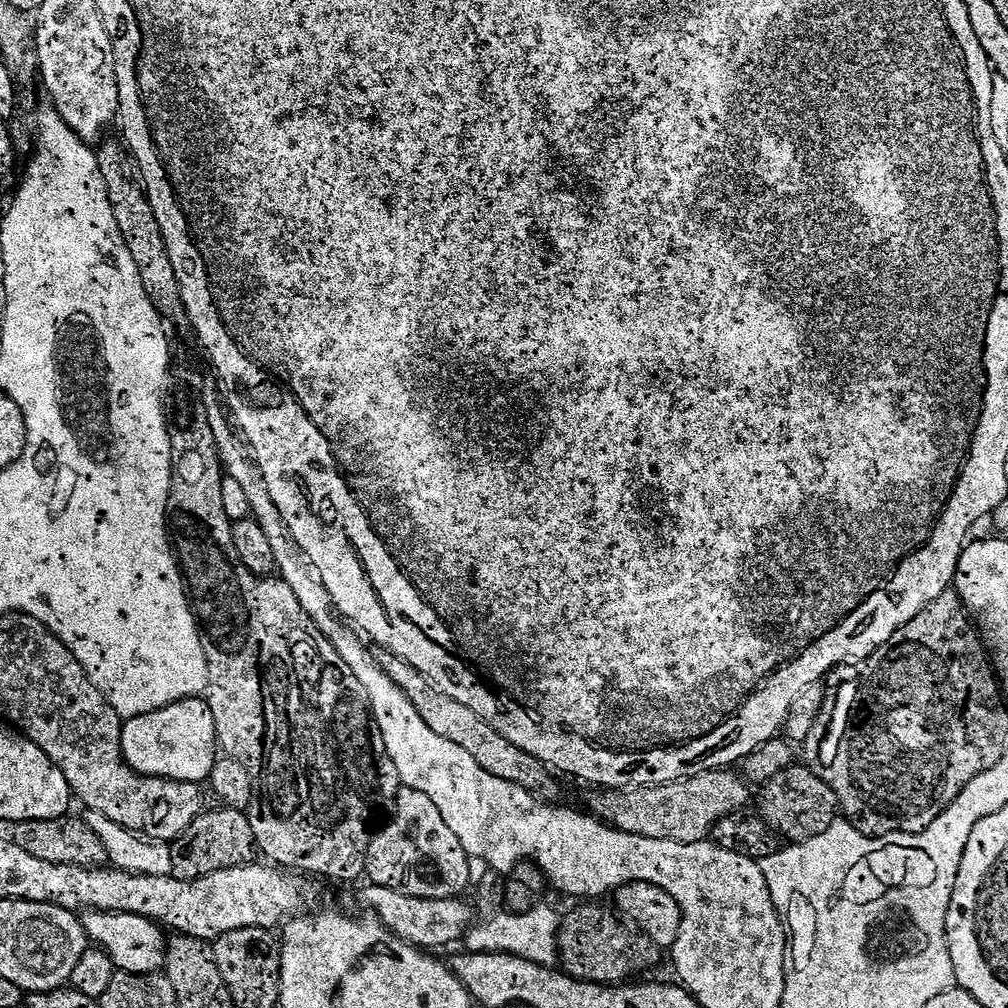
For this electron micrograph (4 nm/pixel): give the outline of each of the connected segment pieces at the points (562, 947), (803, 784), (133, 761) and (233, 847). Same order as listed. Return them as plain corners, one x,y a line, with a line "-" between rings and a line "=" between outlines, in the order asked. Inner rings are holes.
599,903
581,904
584,905
574,909
568,917
565,915
560,921
558,960
568,975
591,984
619,986
639,977
636,976
639,972
644,972
651,964
659,962
662,950
649,936
633,930
627,923
619,924
610,913
603,912
596,905
=
793,766
782,770
782,774
774,774
774,778
763,784
759,792
760,819
767,822
772,831
785,841
799,842
814,838
830,830
832,823
838,819
840,803
834,790
830,790
830,786
826,786
826,782
822,782
822,778
818,778
818,774
814,774
807,766
=
207,699
179,700
150,714
123,721
122,727
124,760
138,774
199,785
211,777
218,759
218,745
214,714
210,714
=
220,806
217,809
217,812
201,811
184,833
171,841
173,876
180,880
197,880
206,878
206,874
218,874
218,870
257,863
256,839
247,815
238,808

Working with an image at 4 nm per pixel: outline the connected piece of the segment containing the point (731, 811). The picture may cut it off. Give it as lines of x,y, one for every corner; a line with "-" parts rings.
732,770
719,772
703,772
697,776
685,776
678,782
669,784
653,784
650,788
606,788
592,790
588,796
587,811
598,820
610,825
611,828
622,830
626,834
638,834
642,838
658,838
666,842
702,842
709,839
718,822
728,816
743,813
748,804
749,785
743,775

